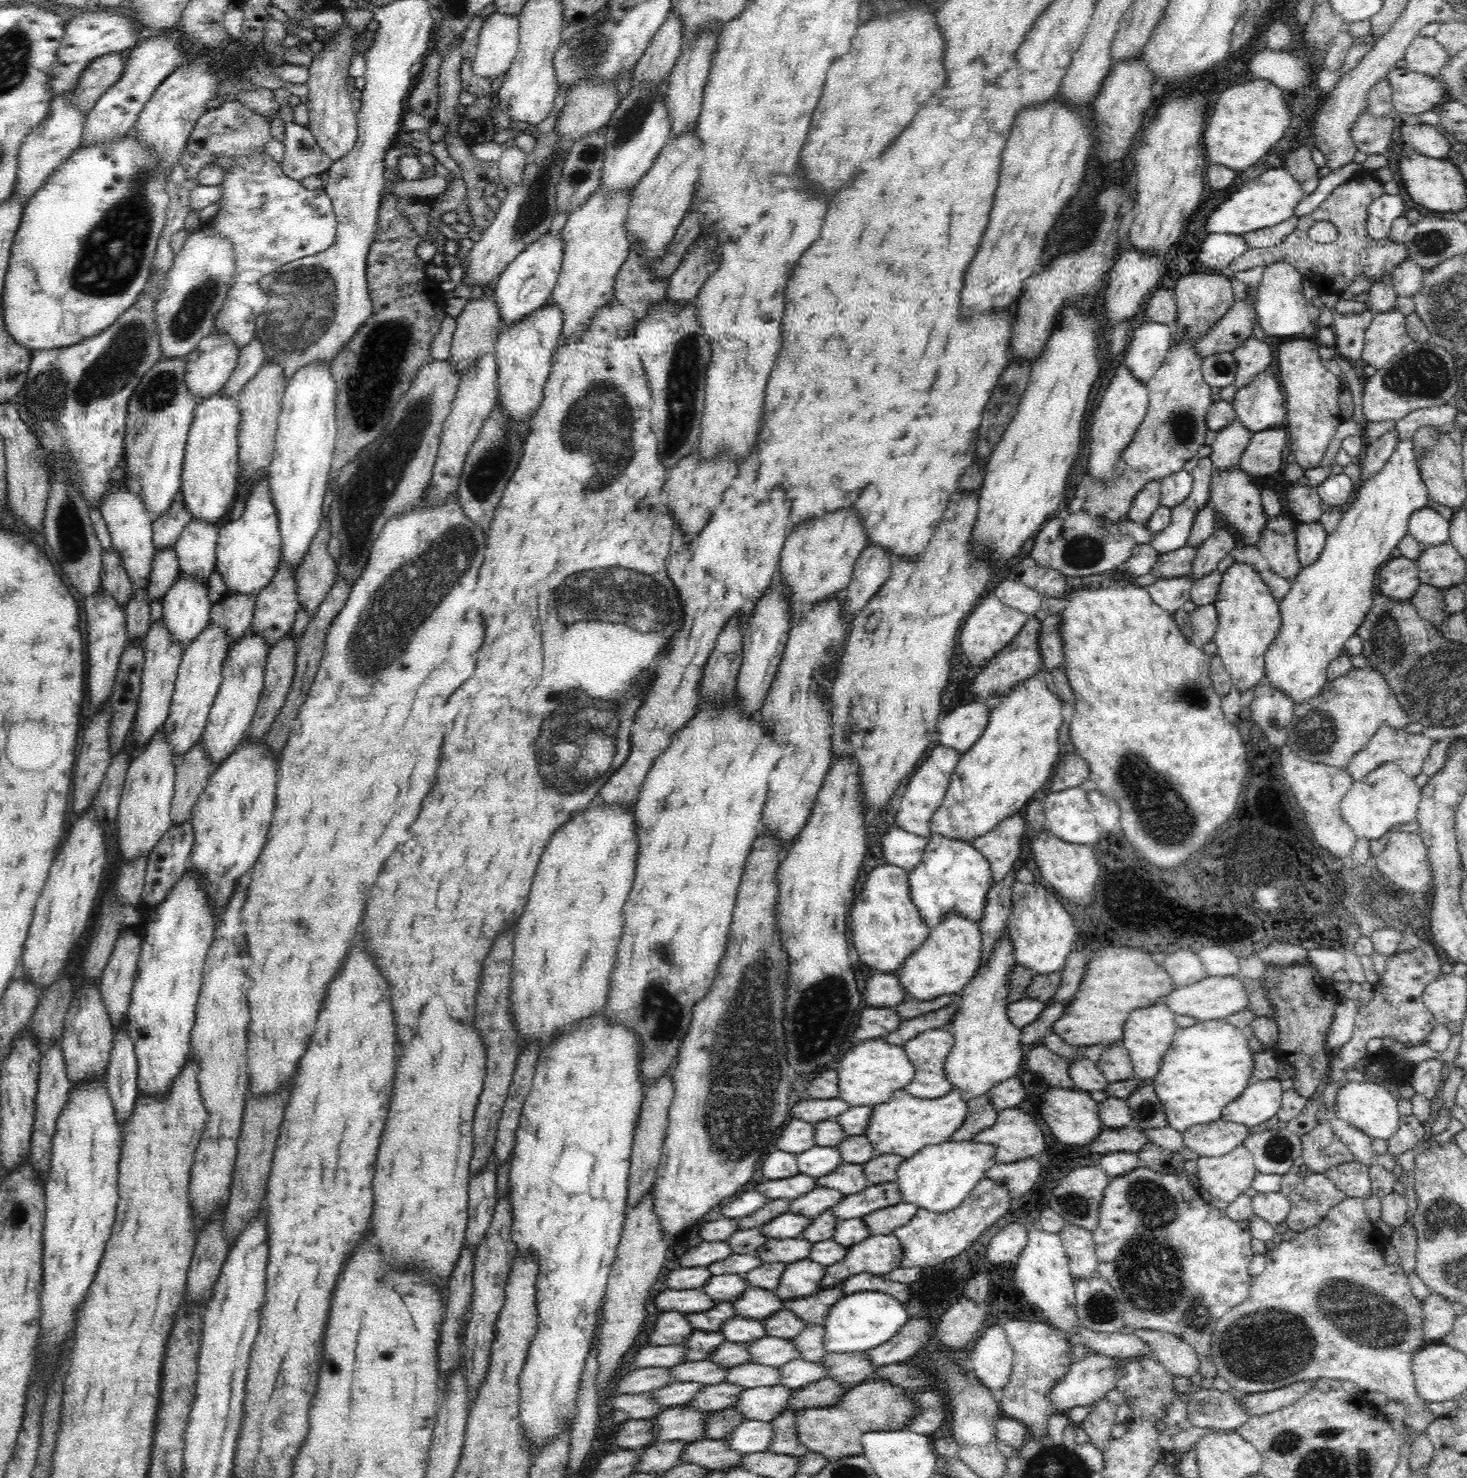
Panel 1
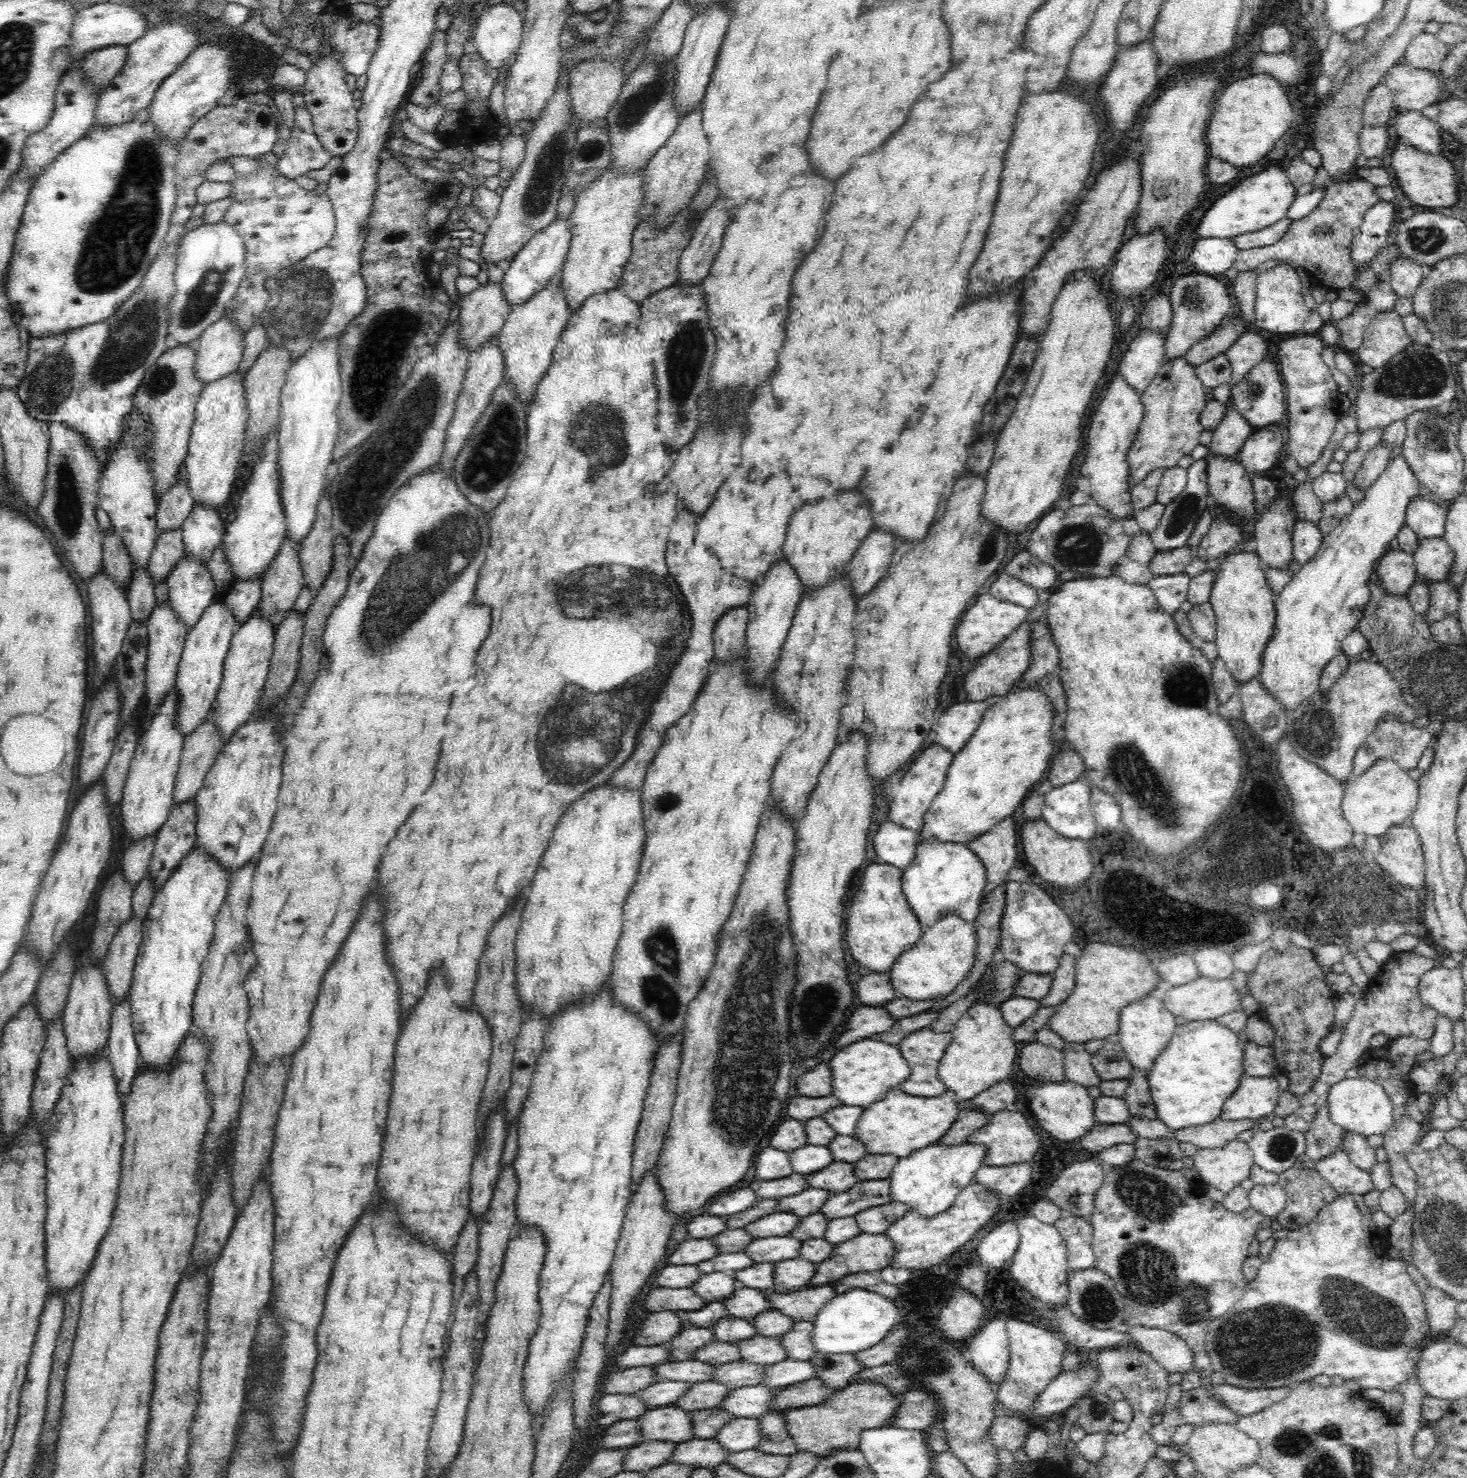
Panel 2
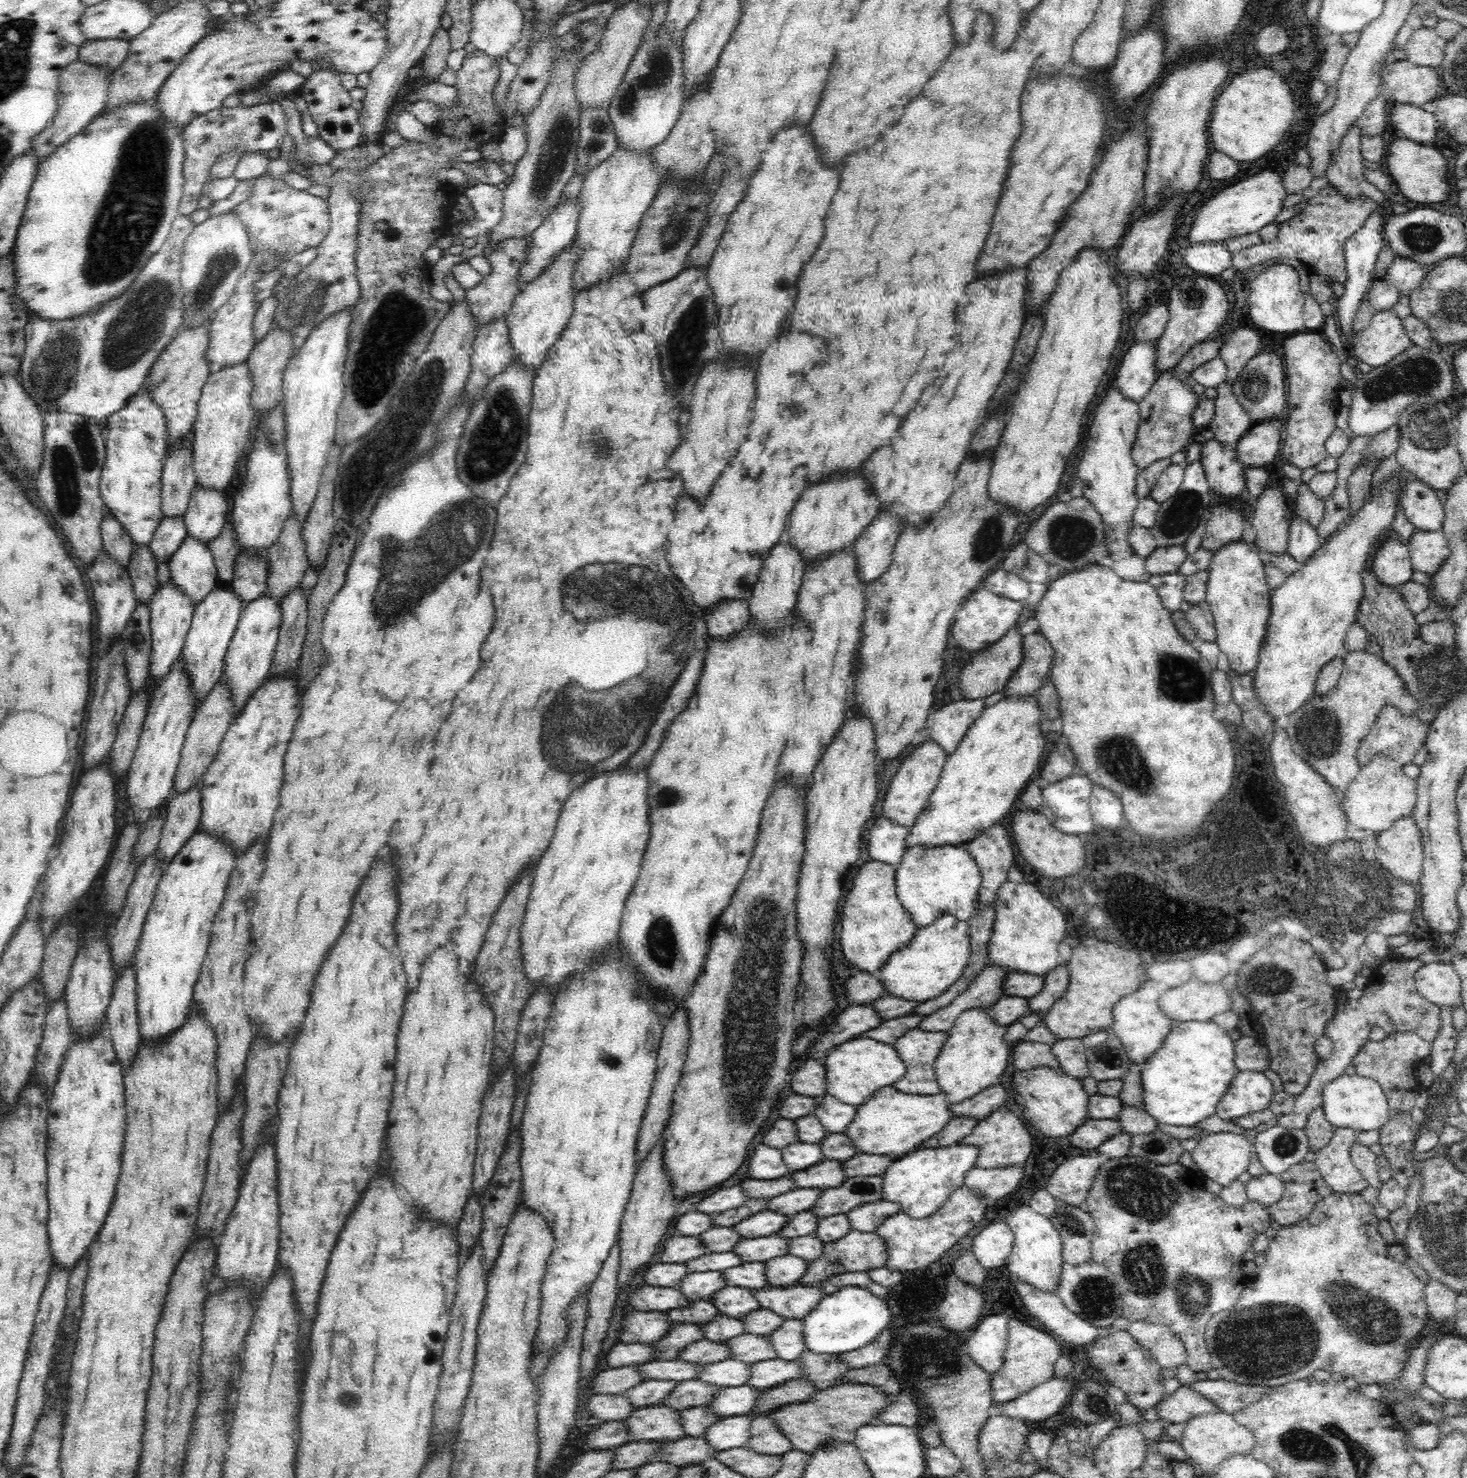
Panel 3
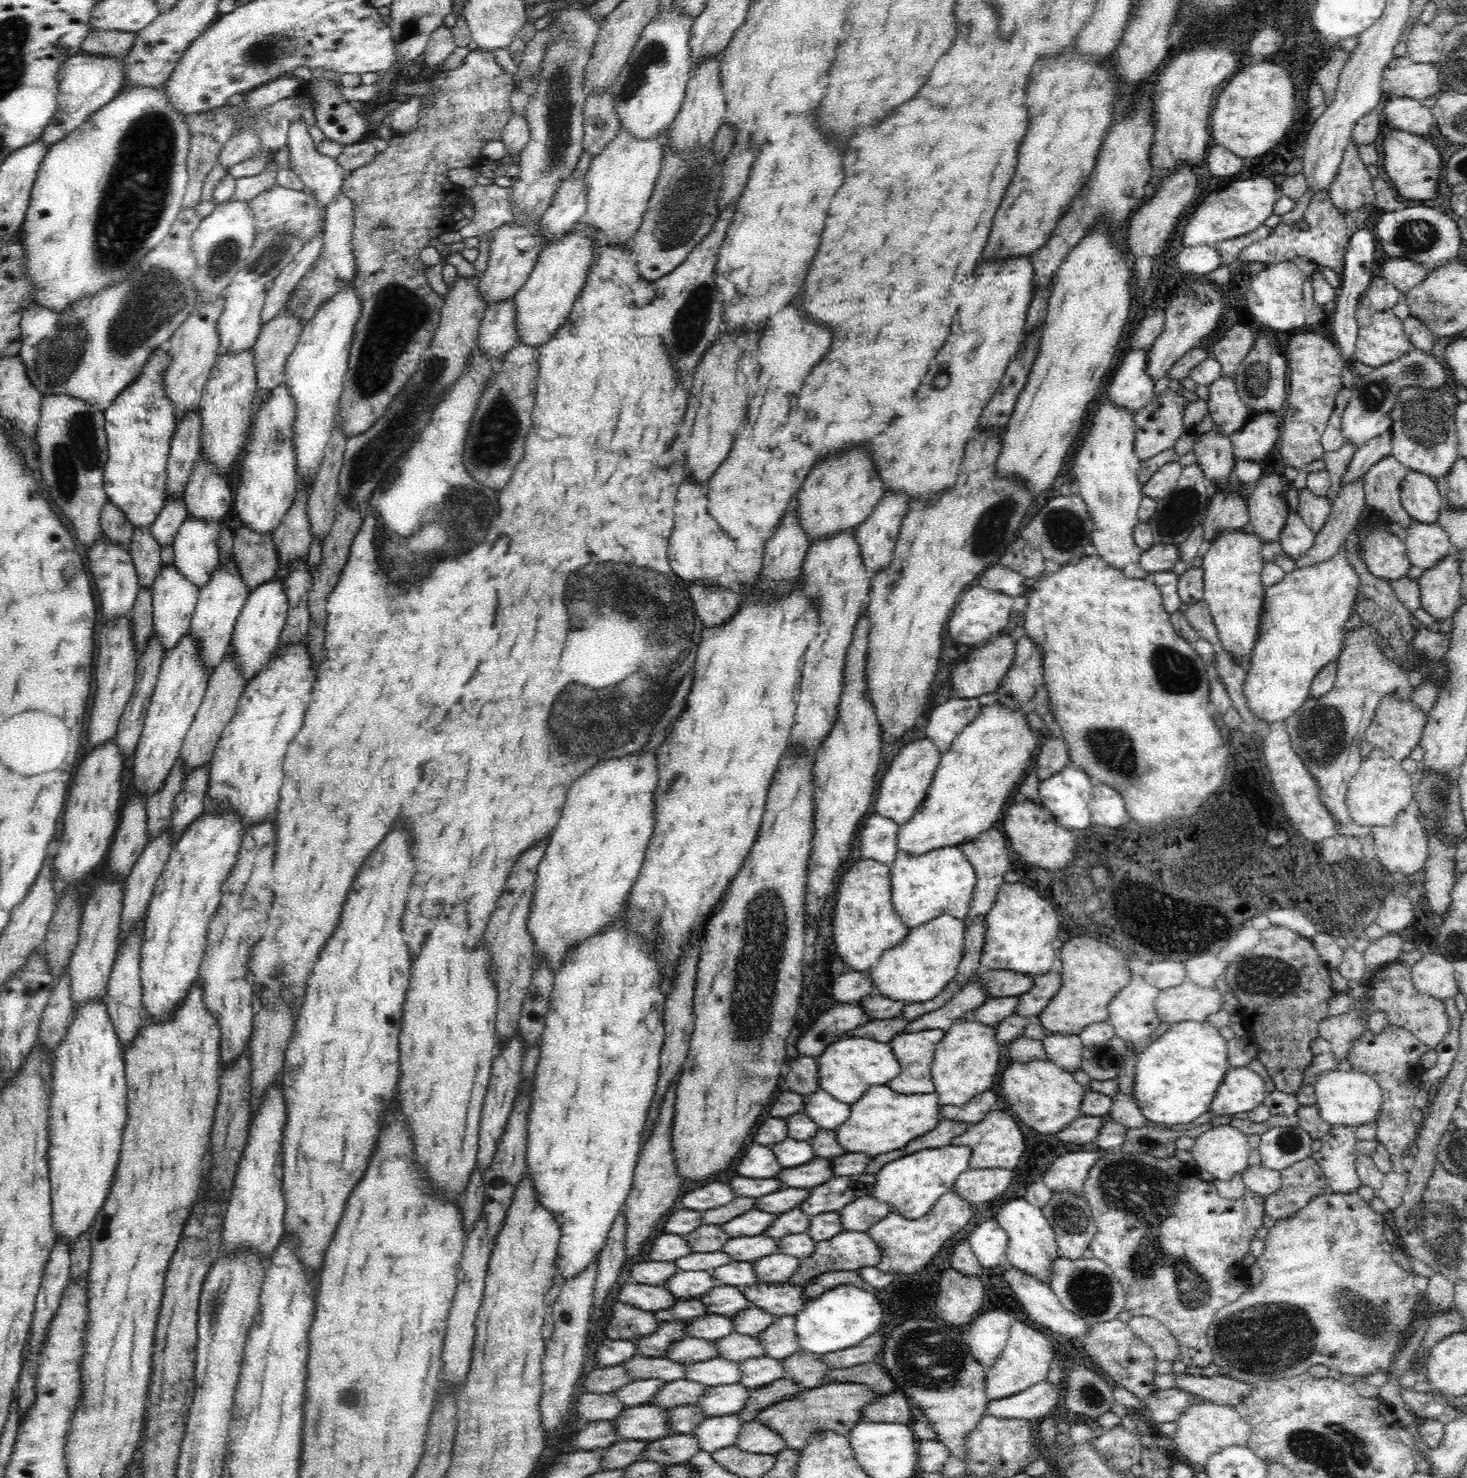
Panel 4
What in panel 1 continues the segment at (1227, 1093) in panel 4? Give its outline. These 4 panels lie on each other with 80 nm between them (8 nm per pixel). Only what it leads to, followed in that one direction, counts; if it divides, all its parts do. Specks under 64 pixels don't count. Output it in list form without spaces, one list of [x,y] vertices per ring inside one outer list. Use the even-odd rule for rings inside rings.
[[[1276,1077],[1263,1081],[1250,1080],[1243,1093],[1226,1105],[1221,1119],[1246,1125],[1249,1130],[1278,1114],[1283,1092],[1280,1079]]]

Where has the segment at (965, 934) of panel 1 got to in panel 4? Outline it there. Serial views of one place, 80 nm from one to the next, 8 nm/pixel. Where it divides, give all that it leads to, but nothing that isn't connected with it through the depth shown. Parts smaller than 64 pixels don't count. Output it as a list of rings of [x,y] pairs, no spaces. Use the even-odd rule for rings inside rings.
[[[943,914],[923,925],[910,929],[896,946],[883,952],[876,966],[864,973],[882,994],[892,1000],[926,1002],[940,994],[941,990],[958,972],[964,950],[965,924],[952,915]]]

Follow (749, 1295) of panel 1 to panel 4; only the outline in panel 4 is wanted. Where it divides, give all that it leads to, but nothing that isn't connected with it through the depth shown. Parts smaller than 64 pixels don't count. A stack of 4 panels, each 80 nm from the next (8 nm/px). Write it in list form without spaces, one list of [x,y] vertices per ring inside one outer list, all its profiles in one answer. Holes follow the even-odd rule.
[[[718,1285],[708,1290],[700,1298],[706,1311],[726,1317],[734,1317],[738,1312],[752,1307],[752,1303],[735,1286]]]

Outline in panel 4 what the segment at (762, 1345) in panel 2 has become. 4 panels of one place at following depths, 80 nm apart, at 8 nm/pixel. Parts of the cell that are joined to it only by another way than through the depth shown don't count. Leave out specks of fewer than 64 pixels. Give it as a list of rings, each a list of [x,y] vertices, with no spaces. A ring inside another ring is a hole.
[[[736,1332],[713,1342],[720,1352],[720,1359],[734,1363],[744,1362],[750,1358],[764,1358],[766,1352],[756,1336],[740,1335]]]

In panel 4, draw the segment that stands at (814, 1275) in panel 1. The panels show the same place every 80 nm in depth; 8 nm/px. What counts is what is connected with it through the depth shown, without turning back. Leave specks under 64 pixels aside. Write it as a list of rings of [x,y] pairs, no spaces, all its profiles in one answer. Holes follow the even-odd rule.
[[[780,1252],[753,1260],[751,1263],[758,1280],[767,1283],[786,1283],[790,1275],[798,1270],[799,1262],[800,1259]]]

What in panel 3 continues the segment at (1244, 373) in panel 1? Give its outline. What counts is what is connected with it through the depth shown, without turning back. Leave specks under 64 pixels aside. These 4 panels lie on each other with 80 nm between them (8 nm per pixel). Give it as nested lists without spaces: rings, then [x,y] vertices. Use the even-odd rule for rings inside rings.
[[[1240,327],[1232,330],[1226,338],[1226,342],[1222,344],[1218,357],[1228,368],[1227,380],[1234,382],[1240,372],[1244,370],[1244,366],[1262,352],[1262,343],[1258,335],[1258,329],[1250,327]]]

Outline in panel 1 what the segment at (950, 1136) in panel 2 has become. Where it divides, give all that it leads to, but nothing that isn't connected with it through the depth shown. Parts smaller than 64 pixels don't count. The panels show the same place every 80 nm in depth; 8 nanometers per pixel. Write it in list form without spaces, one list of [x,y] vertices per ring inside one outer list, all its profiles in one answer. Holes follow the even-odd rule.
[[[982,1094],[976,1098],[967,1100],[968,1110],[962,1124],[952,1133],[950,1141],[971,1141],[975,1134],[990,1128],[998,1118],[999,1112],[994,1109],[987,1096]]]

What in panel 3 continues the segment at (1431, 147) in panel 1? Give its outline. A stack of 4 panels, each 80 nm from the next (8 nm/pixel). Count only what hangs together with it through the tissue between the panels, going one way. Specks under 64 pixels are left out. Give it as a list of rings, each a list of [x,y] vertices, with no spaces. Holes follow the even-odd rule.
[[[1392,102],[1389,122],[1395,136],[1408,138],[1423,146],[1436,146],[1434,136],[1439,125],[1434,113],[1408,103]]]

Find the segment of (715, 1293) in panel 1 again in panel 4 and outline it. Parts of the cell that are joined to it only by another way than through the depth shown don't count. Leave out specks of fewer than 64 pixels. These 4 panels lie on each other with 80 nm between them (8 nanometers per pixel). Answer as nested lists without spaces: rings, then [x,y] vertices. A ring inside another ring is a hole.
[[[680,1270],[674,1276],[670,1276],[663,1284],[663,1287],[672,1296],[684,1300],[700,1300],[708,1290],[720,1285],[711,1272],[706,1270]]]

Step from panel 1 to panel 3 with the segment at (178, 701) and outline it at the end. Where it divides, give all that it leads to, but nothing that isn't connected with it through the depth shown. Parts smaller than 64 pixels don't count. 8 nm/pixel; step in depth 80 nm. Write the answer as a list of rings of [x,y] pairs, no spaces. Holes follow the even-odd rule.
[[[230,584],[216,585],[204,597],[199,605],[195,606],[191,628],[187,632],[184,648],[182,650],[182,659],[184,659],[184,671],[192,679],[194,685],[194,695],[196,695],[196,704],[194,704],[194,716],[203,700],[208,696],[212,687],[216,684],[218,678],[225,668],[225,658],[228,647],[230,646],[234,631],[236,631],[241,615],[240,597],[234,593]]]

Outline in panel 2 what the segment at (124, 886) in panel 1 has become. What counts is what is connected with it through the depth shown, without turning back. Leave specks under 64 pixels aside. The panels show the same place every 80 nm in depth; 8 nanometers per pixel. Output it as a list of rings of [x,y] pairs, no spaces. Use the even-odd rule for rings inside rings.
[[[157,834],[154,836],[146,836],[144,840],[128,846],[124,852],[124,860],[122,860],[122,871],[129,884],[134,888],[138,886],[138,882],[144,878],[145,872],[149,868],[150,860],[156,845]]]

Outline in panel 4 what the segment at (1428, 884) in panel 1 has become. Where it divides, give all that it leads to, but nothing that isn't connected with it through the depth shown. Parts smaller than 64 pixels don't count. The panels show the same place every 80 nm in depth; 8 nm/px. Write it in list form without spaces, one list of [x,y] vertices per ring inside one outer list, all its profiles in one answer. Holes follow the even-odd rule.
[[[1407,809],[1401,810],[1393,826],[1374,826],[1370,834],[1374,836],[1376,858],[1389,872],[1400,873],[1403,876],[1410,877],[1424,870],[1429,856],[1427,848],[1429,835],[1421,824],[1420,816],[1416,816],[1416,812]]]

